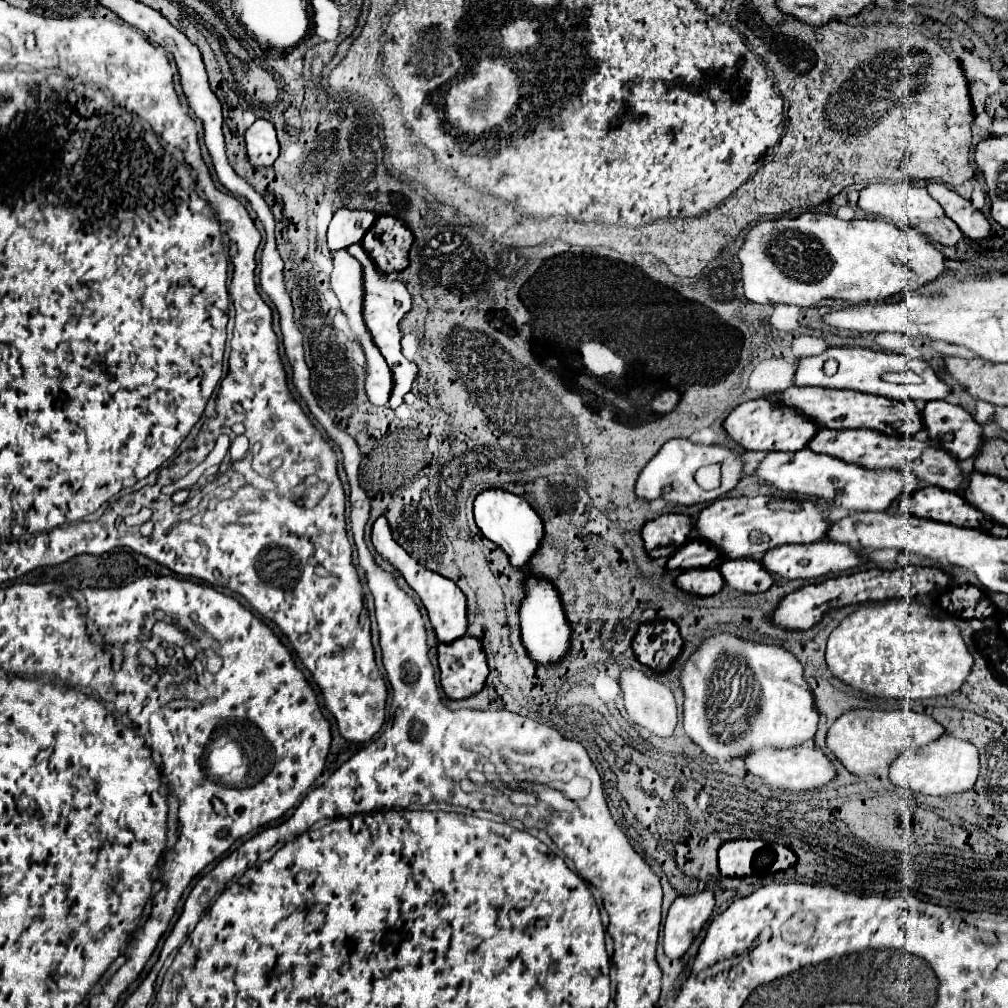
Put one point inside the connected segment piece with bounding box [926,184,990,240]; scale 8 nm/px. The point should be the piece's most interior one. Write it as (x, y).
(972, 222)

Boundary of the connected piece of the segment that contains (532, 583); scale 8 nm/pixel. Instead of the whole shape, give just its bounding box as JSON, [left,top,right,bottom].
[520,576,570,664]

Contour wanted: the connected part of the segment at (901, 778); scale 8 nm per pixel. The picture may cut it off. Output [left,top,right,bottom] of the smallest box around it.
[888,736,978,796]

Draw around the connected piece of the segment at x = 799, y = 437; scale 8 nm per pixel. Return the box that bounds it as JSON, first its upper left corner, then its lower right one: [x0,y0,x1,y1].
[724,398,818,452]

